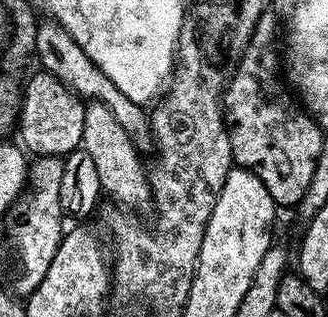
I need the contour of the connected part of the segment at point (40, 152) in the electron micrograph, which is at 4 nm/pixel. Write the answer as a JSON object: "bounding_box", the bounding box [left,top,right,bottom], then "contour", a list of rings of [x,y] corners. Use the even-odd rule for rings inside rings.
{"bounding_box":[18,70,85,158],"contour":[[[36,70],[28,80],[28,85],[23,85],[22,99],[18,105],[18,129],[20,128],[19,143],[23,145],[33,157],[59,156],[61,158],[69,152],[77,151],[81,147],[82,118],[84,117],[85,101],[72,93],[61,80],[54,78],[49,72]]]}

